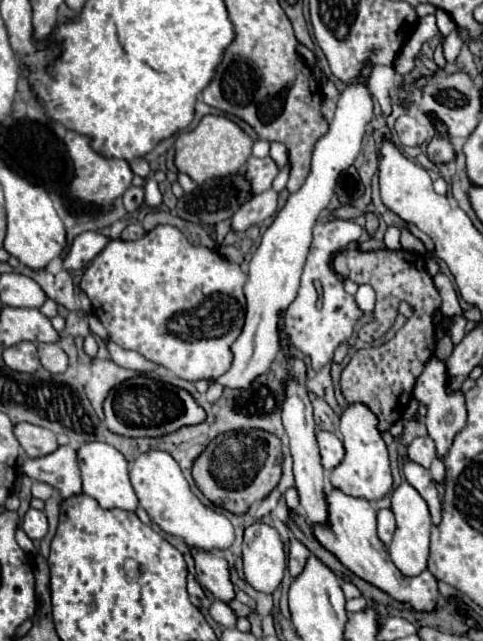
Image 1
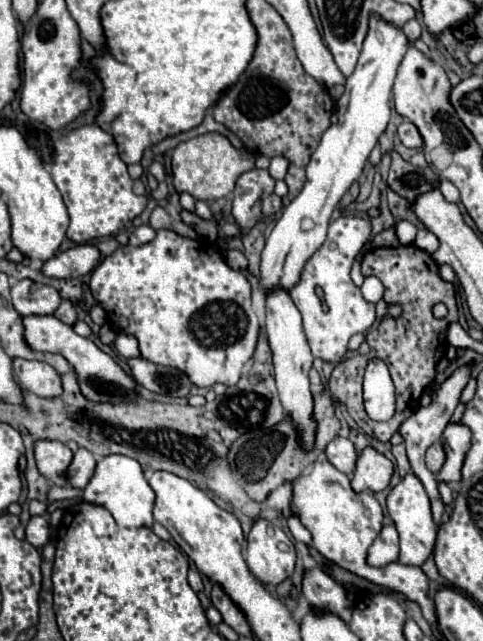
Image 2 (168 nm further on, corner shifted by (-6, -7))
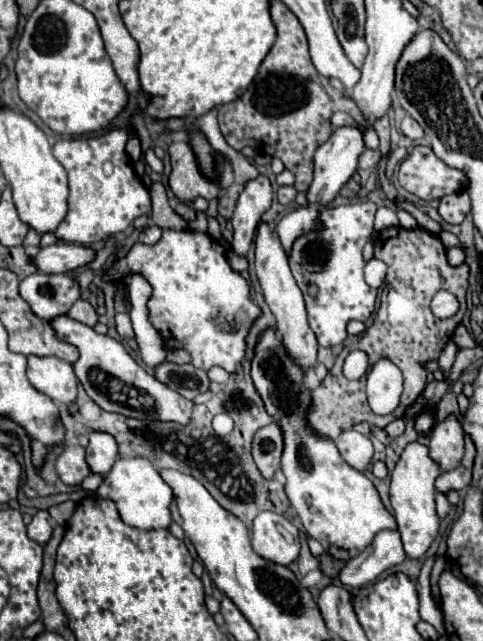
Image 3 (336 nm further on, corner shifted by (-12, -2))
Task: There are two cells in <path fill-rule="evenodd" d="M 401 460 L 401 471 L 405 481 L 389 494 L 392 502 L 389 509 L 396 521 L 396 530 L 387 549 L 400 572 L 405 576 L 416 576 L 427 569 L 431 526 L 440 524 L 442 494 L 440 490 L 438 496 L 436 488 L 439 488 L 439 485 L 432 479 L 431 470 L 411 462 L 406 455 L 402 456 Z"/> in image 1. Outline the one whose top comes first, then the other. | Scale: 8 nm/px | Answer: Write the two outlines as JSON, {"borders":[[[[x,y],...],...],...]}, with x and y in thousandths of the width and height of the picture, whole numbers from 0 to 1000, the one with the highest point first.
{"borders":[[[[841,710],[832,711],[830,735],[834,735],[836,749],[865,764],[870,774],[878,777],[896,819],[911,817],[913,813],[913,764],[907,774],[909,757],[894,747],[892,733],[876,730],[870,724],[851,721]]],[[[843,750],[830,752],[820,763],[812,763],[805,772],[812,783],[805,794],[814,799],[820,827],[814,842],[801,852],[803,863],[807,863],[812,877],[826,886],[828,892],[834,892],[839,899],[861,899],[884,888],[892,821],[896,819],[886,786],[870,774],[865,764]]]]}

